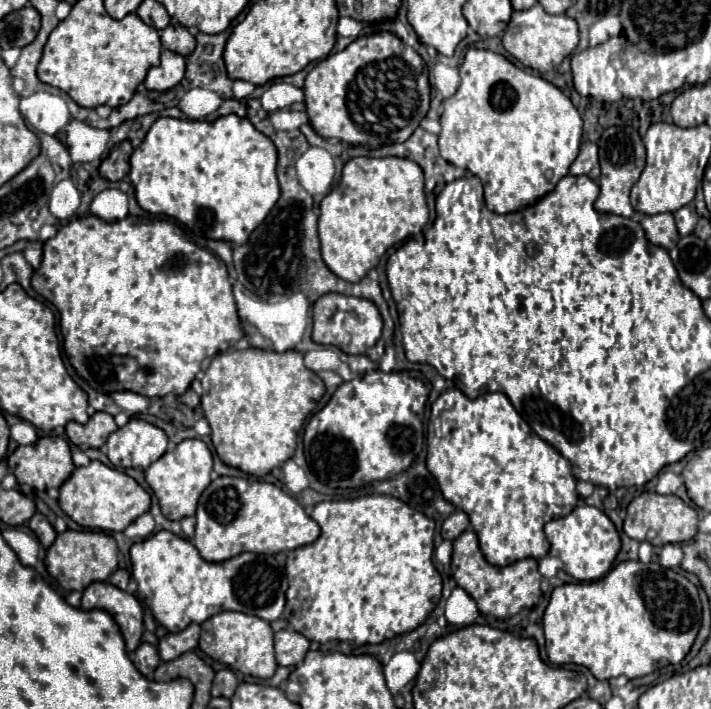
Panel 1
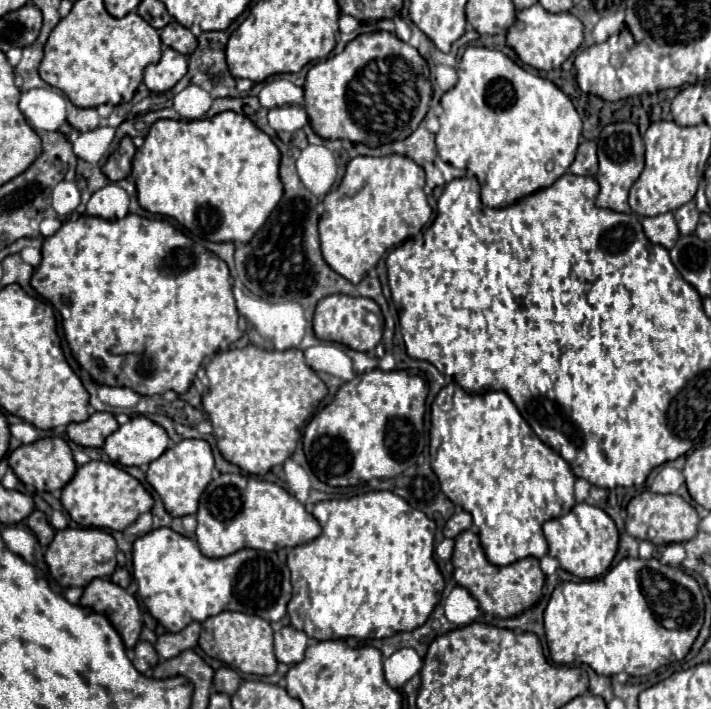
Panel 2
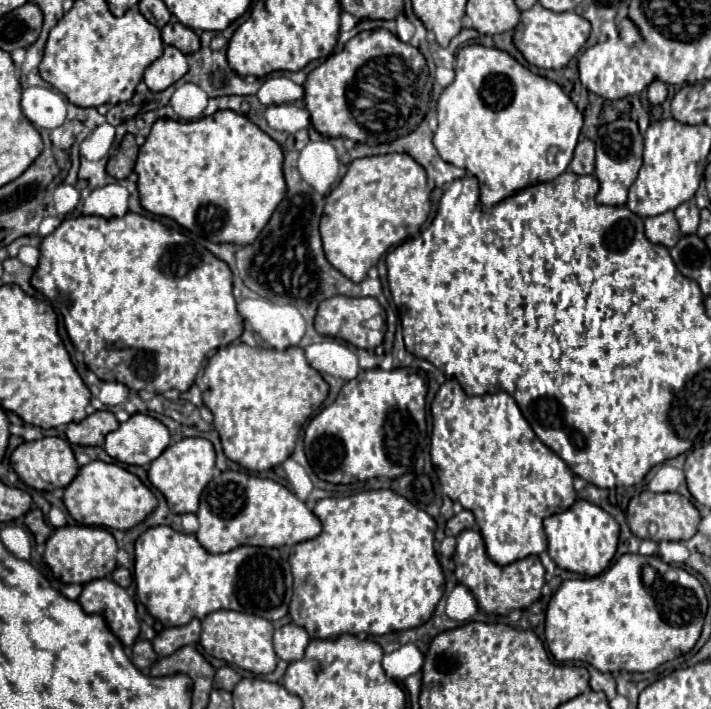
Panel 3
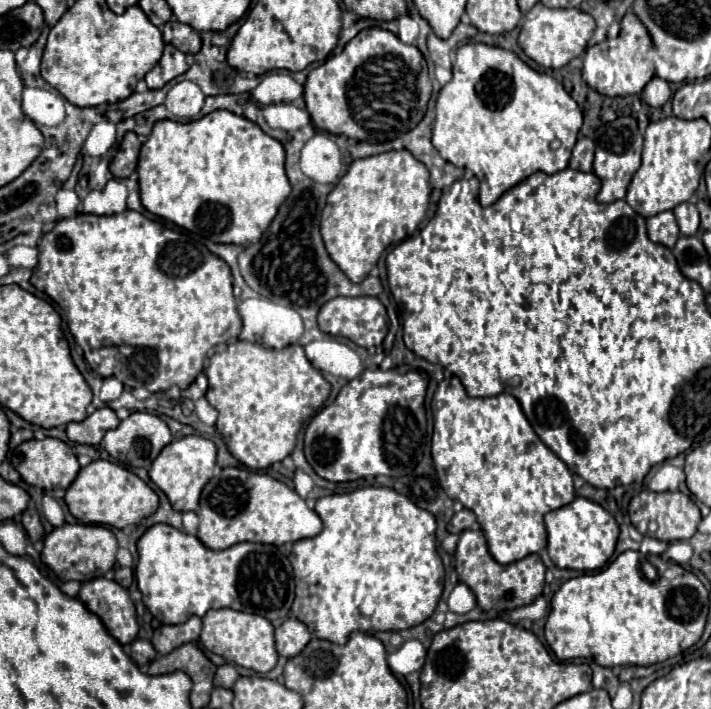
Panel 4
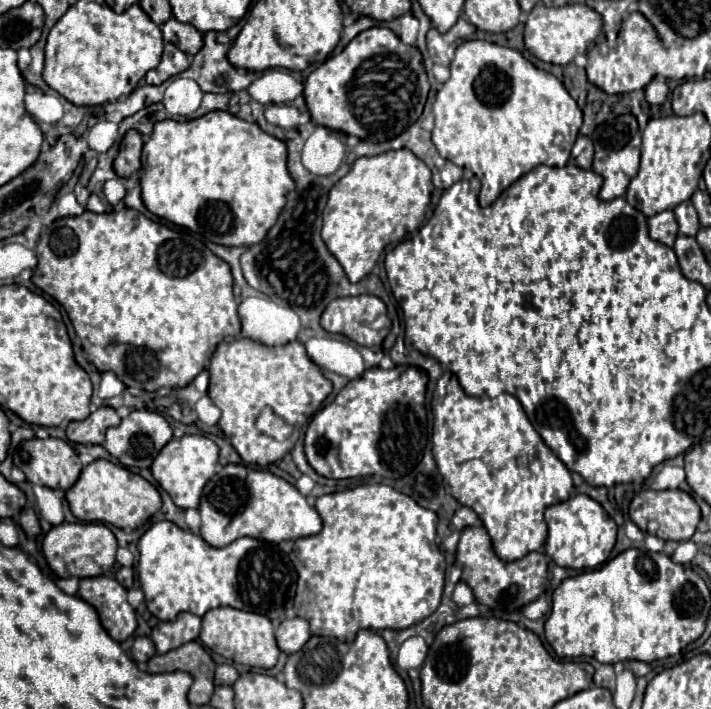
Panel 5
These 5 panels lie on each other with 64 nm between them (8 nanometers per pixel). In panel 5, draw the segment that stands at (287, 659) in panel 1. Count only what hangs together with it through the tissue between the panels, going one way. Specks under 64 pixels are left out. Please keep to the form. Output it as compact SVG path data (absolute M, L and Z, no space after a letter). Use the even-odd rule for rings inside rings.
M292 618L292 620L284 620L278 630L276 630L276 640L278 640L278 648L282 652L296 652L300 650L306 640L310 638L310 628L308 622L302 618Z

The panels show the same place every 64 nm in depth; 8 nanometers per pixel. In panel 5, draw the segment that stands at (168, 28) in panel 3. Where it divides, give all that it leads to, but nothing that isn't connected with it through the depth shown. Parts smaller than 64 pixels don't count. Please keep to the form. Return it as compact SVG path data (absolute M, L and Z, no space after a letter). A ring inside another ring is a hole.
M176 18L162 24L162 34L166 42L176 44L186 54L196 54L202 48L202 34L192 24L178 22Z

